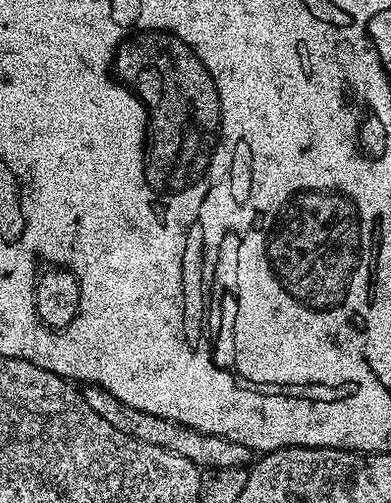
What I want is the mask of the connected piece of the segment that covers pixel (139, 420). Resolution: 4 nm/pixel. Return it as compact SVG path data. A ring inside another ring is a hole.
M86 385L83 390L87 404L91 404L91 412L103 416L111 428L119 428L123 436L131 436L143 444L151 444L155 448L163 448L167 452L175 452L175 456L183 456L191 460L202 471L219 468L245 468L254 461L254 451L243 444L235 444L235 440L227 440L223 436L211 436L207 432L199 432L195 428L187 428L178 422L172 422L159 416L151 416L151 412L139 412L139 408L131 408L131 404L123 404L123 400L111 396L98 386Z

